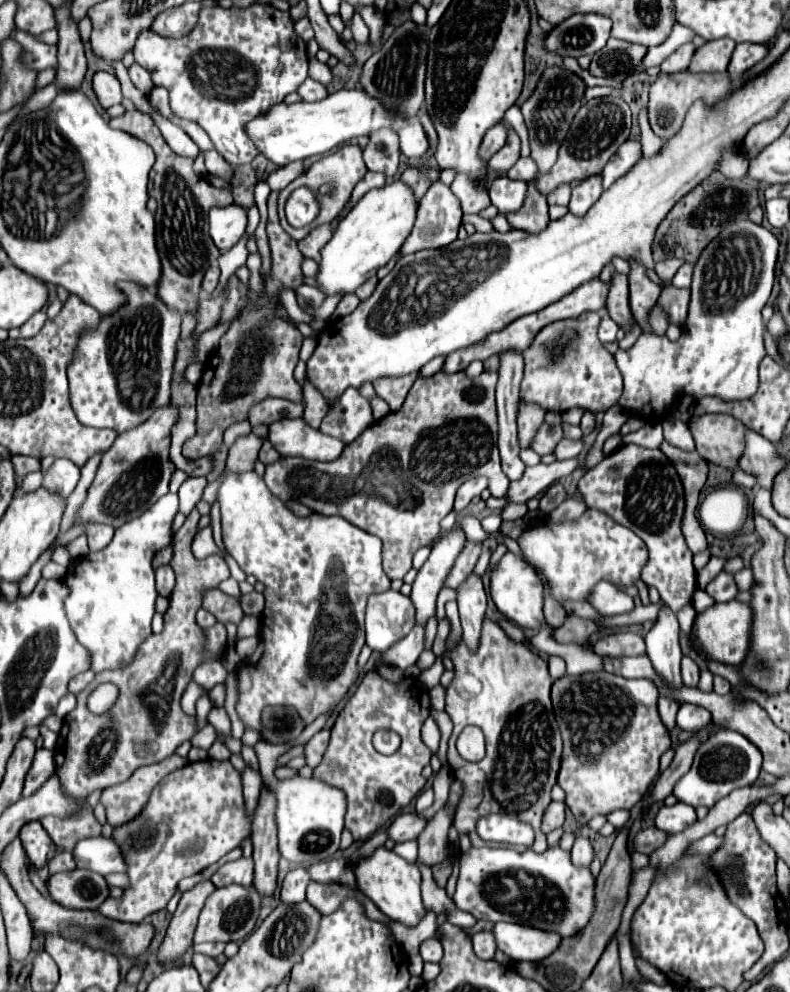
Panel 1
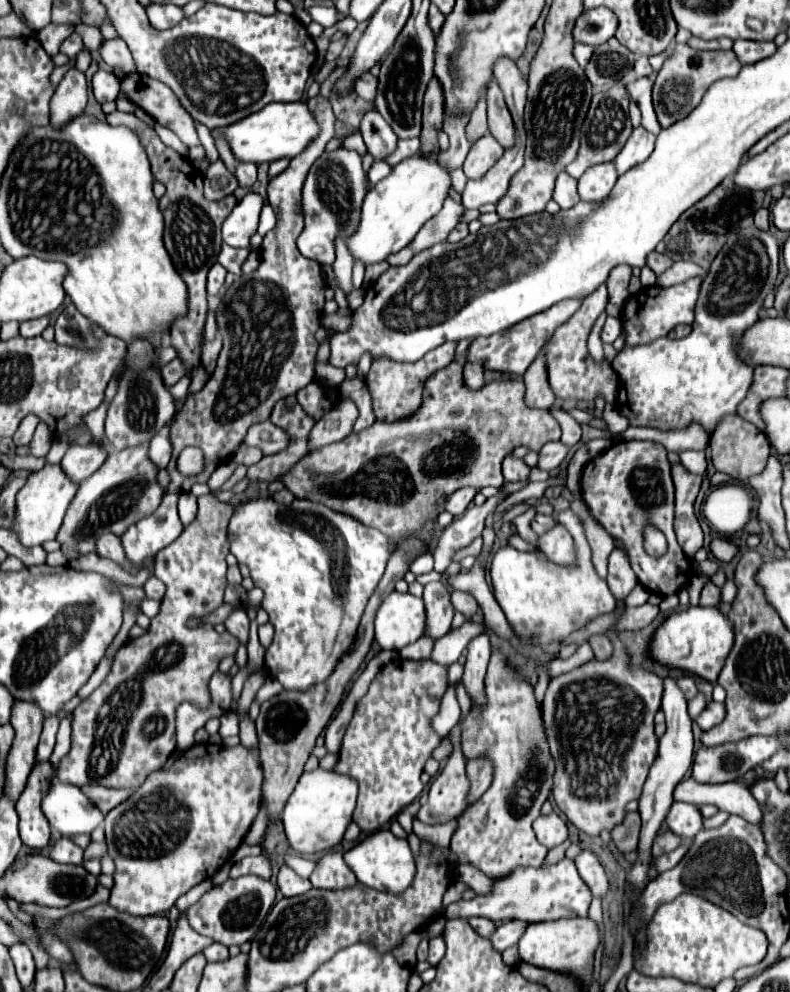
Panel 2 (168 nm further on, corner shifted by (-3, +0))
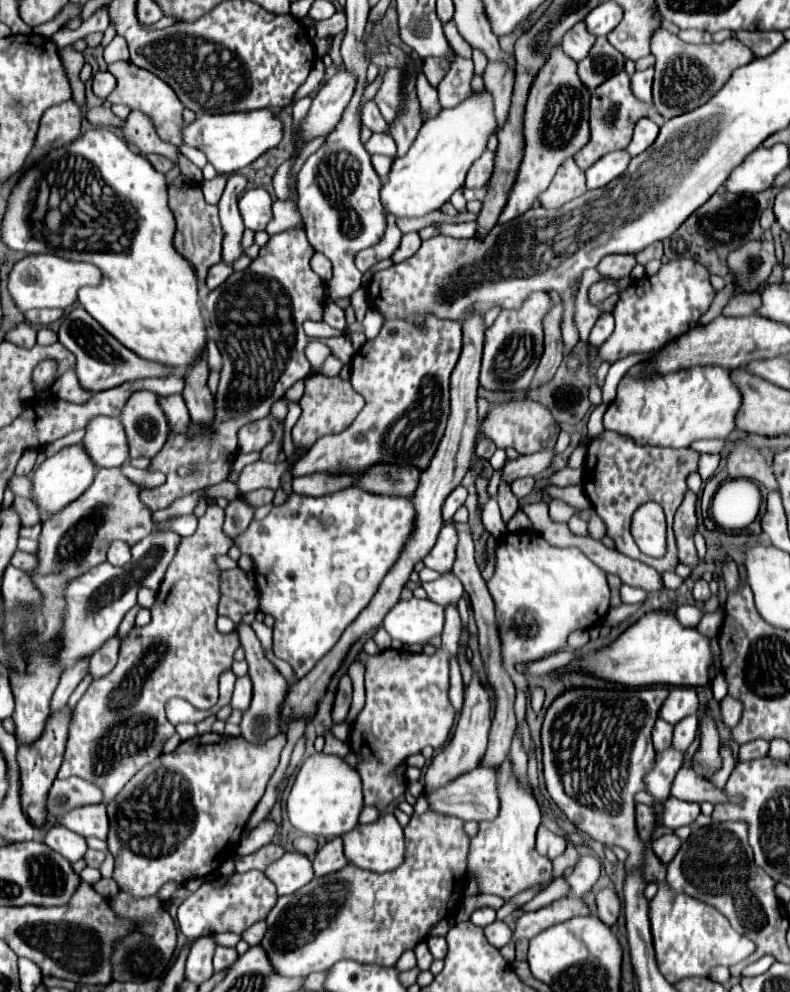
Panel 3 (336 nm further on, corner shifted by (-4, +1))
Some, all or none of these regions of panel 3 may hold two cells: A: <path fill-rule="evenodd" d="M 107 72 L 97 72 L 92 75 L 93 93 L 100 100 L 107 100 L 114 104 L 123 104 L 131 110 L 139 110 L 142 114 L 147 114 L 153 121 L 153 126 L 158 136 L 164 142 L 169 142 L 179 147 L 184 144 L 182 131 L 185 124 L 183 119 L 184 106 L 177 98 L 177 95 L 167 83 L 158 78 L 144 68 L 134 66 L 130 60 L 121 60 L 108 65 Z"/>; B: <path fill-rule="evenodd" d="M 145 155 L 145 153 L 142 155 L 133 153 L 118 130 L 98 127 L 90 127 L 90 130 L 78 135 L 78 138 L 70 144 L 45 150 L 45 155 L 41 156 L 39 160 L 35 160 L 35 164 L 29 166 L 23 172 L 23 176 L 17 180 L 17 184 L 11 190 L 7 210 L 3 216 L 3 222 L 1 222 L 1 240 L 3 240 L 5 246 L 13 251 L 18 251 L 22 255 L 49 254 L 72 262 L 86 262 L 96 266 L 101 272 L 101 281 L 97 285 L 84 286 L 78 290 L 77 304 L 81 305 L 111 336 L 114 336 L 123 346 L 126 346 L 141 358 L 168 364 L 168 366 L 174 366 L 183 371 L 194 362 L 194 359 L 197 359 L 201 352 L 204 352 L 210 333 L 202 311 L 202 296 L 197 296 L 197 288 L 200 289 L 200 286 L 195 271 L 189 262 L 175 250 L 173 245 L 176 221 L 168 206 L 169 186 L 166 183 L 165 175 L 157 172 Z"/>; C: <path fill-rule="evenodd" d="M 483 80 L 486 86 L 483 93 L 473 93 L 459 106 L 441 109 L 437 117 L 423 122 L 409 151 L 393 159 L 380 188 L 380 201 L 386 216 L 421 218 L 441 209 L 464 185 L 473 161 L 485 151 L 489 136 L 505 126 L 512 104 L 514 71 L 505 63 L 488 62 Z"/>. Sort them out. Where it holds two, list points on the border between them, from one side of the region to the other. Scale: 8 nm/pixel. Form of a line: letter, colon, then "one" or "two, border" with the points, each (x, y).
A: two, border (107, 71), (115, 79), (115, 85), (106, 96), (106, 99)
B: one
C: two, border (485, 91), (491, 99), (497, 130)

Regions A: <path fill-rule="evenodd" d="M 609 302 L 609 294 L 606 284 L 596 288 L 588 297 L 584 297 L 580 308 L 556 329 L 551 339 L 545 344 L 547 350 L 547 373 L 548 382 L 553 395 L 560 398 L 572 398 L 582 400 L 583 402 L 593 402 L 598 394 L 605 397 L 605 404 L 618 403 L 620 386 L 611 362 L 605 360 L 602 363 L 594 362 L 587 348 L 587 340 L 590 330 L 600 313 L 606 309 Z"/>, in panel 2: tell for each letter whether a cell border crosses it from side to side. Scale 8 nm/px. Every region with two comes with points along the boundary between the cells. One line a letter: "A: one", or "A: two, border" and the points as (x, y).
A: one

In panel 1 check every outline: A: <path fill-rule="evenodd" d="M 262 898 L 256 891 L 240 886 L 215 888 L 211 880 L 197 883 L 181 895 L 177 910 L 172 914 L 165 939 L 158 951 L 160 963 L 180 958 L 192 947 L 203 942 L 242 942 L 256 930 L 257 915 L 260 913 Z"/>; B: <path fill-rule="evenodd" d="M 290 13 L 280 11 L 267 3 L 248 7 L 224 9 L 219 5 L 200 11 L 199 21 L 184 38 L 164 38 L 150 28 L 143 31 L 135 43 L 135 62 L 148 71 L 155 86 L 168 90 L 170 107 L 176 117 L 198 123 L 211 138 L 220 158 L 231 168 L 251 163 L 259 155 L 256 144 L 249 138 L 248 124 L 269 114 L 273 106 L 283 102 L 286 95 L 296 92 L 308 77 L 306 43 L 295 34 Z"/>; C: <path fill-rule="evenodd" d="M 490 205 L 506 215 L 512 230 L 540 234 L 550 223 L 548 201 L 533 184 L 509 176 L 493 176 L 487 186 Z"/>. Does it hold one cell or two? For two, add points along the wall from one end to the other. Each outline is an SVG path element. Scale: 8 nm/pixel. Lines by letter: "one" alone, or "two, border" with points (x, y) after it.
A: two, border (215, 888), (206, 898), (200, 910), (193, 932), (193, 943)
B: one
C: two, border (528, 184), (523, 205), (514, 213), (510, 212), (506, 215)

